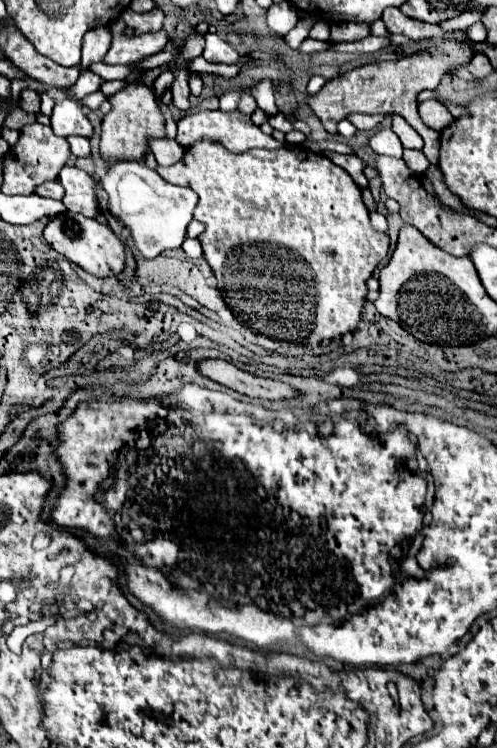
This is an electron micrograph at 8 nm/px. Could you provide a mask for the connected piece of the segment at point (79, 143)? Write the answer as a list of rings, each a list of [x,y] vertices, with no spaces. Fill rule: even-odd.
[[[71,137],[67,139],[71,145],[71,151],[75,157],[89,157],[91,155],[91,147],[89,147],[89,139],[83,137]]]

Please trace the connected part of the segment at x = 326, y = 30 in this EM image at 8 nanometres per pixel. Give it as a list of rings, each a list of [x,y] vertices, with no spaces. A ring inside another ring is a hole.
[[[318,21],[310,30],[309,37],[320,40],[329,41],[330,40],[330,24],[325,23],[325,21]]]

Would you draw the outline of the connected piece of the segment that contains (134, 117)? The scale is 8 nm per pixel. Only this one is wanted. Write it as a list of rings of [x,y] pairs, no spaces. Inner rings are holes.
[[[143,83],[125,85],[119,93],[109,97],[111,111],[103,117],[103,133],[101,133],[101,153],[111,163],[115,159],[143,159],[149,151],[147,139],[149,137],[163,137],[165,123],[163,115],[157,107],[155,93],[151,87]]]

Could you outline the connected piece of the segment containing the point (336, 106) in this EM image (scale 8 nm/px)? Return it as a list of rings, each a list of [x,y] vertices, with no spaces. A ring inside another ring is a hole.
[[[467,29],[463,31],[463,39],[443,37],[441,43],[431,43],[431,47],[405,55],[399,61],[381,61],[381,63],[369,63],[363,67],[357,67],[349,73],[345,73],[339,79],[327,81],[327,85],[315,93],[305,95],[305,103],[311,107],[311,111],[321,119],[325,129],[329,133],[337,133],[335,119],[345,119],[351,113],[397,113],[405,117],[405,121],[423,137],[425,147],[423,153],[431,163],[437,163],[439,159],[439,133],[425,127],[417,115],[417,95],[423,89],[435,89],[451,67],[465,67],[473,57],[473,45],[467,37]]]

